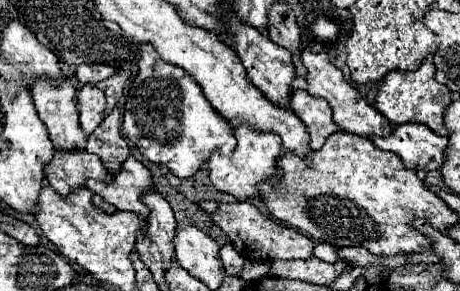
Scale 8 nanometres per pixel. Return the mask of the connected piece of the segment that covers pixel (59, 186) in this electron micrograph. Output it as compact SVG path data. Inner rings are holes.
M55 148L53 160L45 166L45 174L47 174L47 182L61 196L67 196L69 190L75 186L85 186L85 180L89 178L105 180L105 182L111 180L101 160L97 160L97 156L81 148L77 148L77 152L61 152Z

